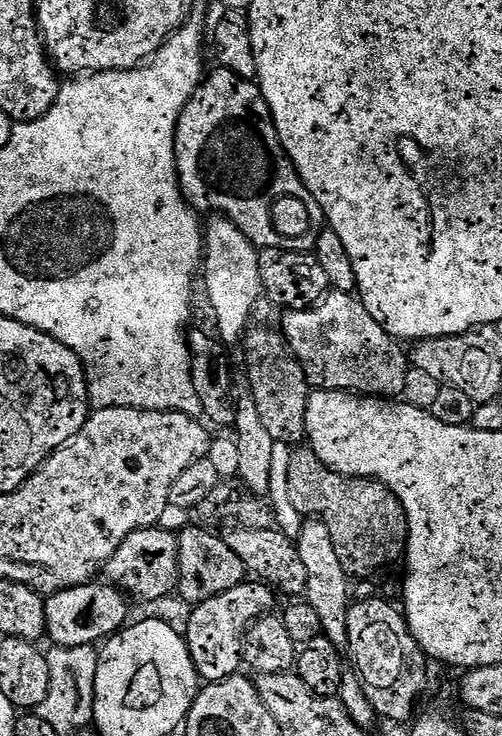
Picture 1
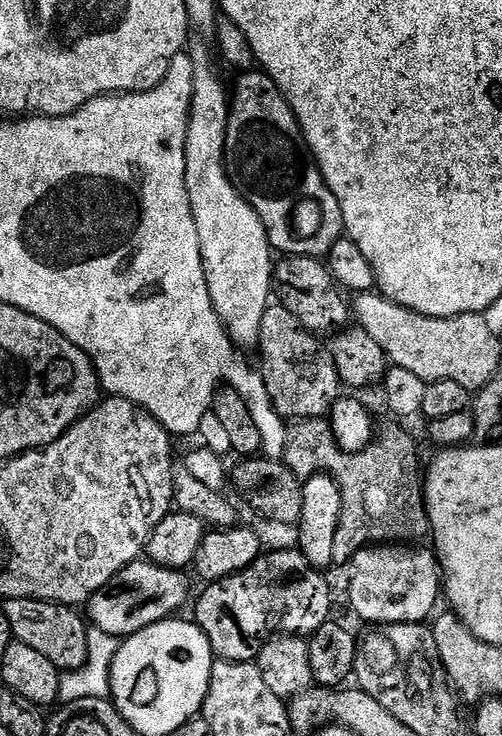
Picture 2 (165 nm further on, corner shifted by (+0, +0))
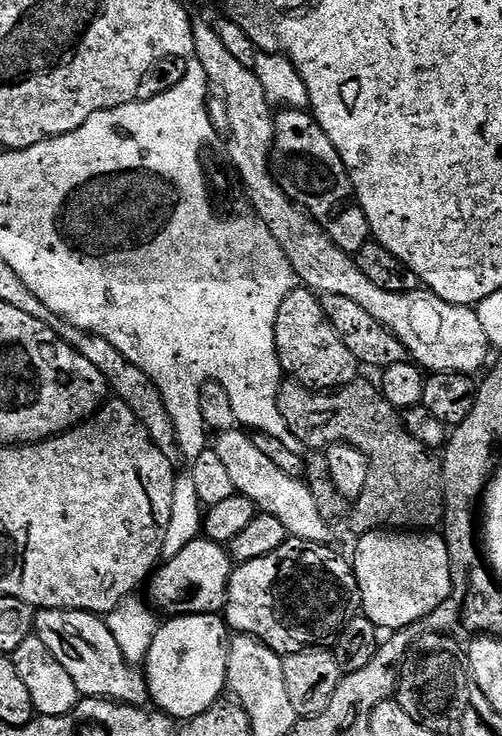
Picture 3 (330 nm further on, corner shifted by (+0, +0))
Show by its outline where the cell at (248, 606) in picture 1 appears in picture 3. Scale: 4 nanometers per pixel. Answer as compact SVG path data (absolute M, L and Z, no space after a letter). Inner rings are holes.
M290 538L266 558L236 564L222 609L224 623L233 633L258 638L284 656L331 641L350 612L344 601L348 584L350 588L350 564L330 549Z

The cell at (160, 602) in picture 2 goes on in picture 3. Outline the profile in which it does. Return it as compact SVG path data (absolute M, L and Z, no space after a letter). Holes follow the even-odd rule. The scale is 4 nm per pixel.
M207 538L194 539L178 555L167 557L152 573L151 603L161 613L168 612L164 614L169 617L219 613L228 599L228 583L232 577L233 567L234 561L228 555L225 545L215 544Z

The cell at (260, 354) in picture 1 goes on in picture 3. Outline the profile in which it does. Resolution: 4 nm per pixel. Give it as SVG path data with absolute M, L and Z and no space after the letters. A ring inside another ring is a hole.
M297 286L278 306L276 319L276 353L285 377L304 388L331 390L357 379L362 365L350 354L334 326L326 318L320 296L311 288Z

